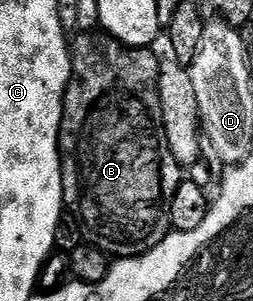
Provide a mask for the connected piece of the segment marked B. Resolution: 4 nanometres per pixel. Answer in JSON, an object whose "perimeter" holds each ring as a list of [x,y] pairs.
{"perimeter":[[[101,30],[81,32],[74,35],[71,40],[71,51],[73,54],[73,69],[69,85],[65,91],[63,102],[63,114],[61,115],[61,129],[57,139],[57,148],[61,152],[61,177],[63,178],[63,194],[65,195],[64,207],[77,219],[81,227],[81,235],[92,247],[108,254],[113,258],[124,258],[126,256],[141,256],[151,251],[163,238],[169,235],[171,225],[169,222],[169,207],[171,198],[175,198],[175,190],[181,185],[183,170],[175,162],[175,154],[167,146],[165,128],[161,125],[161,103],[157,93],[159,82],[159,70],[161,60],[153,53],[152,47],[132,48],[121,44],[117,40],[107,38],[106,33]]]}

